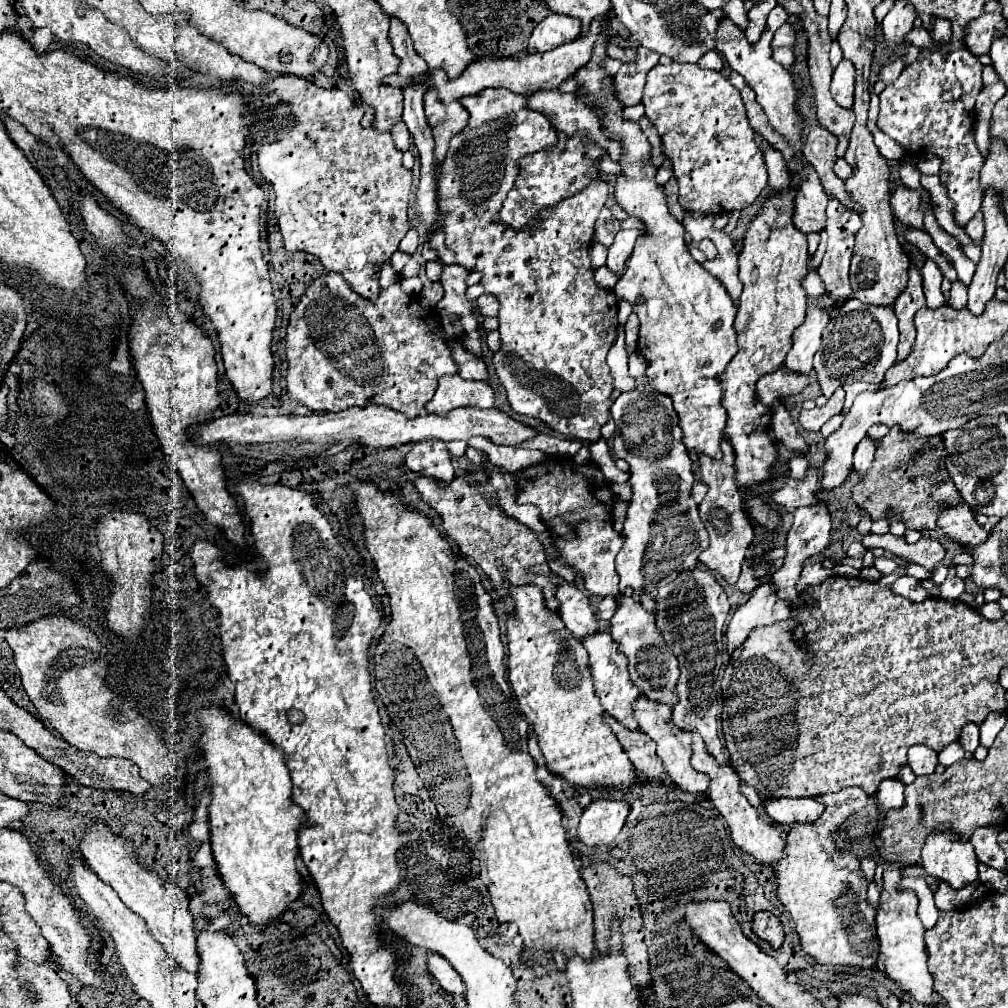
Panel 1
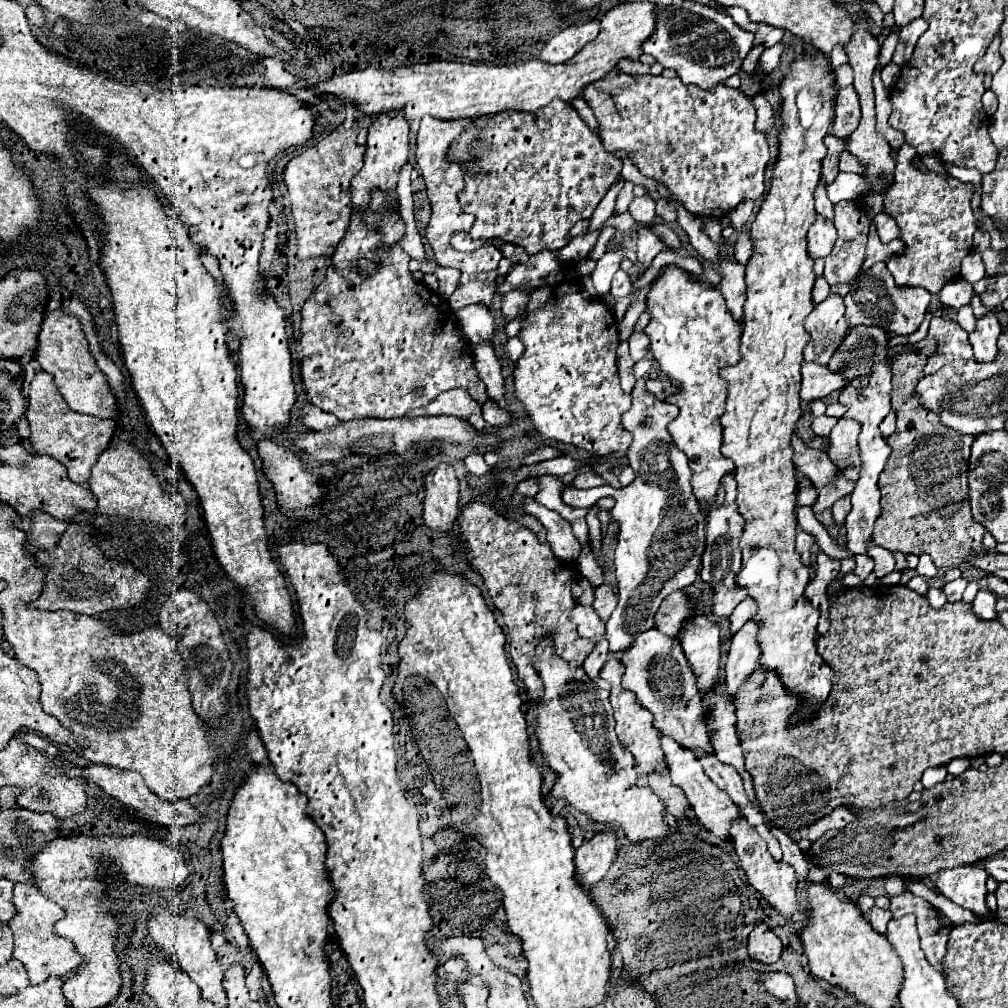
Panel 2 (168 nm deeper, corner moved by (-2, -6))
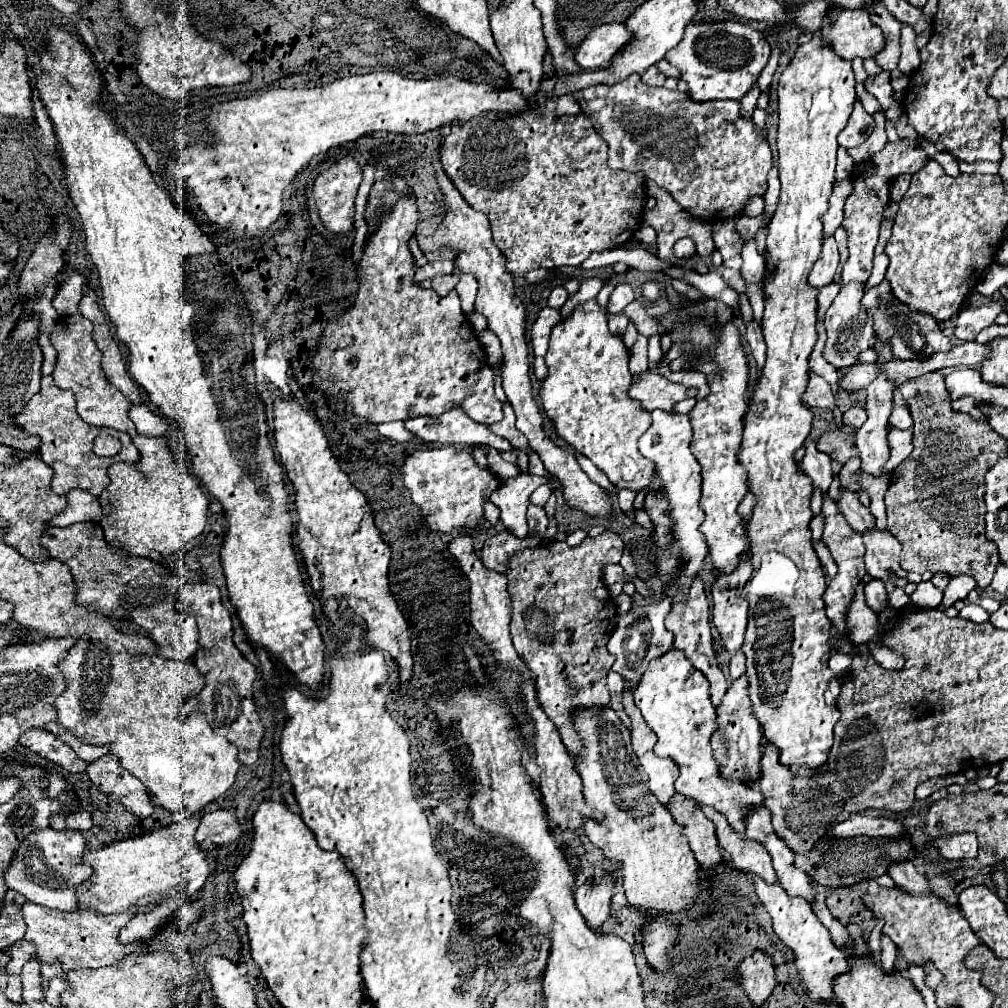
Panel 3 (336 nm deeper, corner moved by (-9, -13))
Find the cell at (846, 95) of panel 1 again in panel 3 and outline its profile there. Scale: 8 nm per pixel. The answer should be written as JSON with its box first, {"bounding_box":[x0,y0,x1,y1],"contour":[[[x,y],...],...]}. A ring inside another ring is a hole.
{"bounding_box":[839,102,875,150],"contour":[[[857,102],[847,126],[839,132],[839,146],[849,150],[849,148],[855,148],[855,146],[863,144],[869,138],[869,134],[873,132],[873,128],[875,128],[873,116],[869,116],[863,110],[861,102]]]}

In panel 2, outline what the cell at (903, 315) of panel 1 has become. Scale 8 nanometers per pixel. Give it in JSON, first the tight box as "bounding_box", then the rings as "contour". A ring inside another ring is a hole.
{"bounding_box":[872,345,986,571],"contour":[[[912,345],[892,347],[892,409],[896,411],[896,431],[886,439],[892,453],[878,479],[878,487],[882,491],[882,499],[880,499],[882,513],[874,523],[872,539],[876,545],[882,545],[890,551],[902,551],[902,553],[914,553],[914,555],[928,553],[934,559],[934,565],[940,571],[946,571],[950,567],[958,567],[960,563],[966,563],[968,551],[980,551],[982,537],[986,533],[986,529],[978,521],[974,521],[970,513],[968,481],[954,479],[956,475],[966,477],[972,437],[944,427],[942,423],[938,423],[938,415],[924,411],[924,407],[916,403],[916,397],[912,397],[912,391],[916,383],[924,377],[922,367],[926,363],[926,355],[920,355],[920,351],[910,351],[910,349]]]}

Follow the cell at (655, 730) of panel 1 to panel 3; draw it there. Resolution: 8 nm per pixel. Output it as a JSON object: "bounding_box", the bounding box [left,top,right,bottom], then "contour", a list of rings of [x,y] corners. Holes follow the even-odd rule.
{"bounding_box":[699,806,777,884],"contour":[[[699,806],[699,808],[717,826],[719,844],[723,846],[723,850],[731,858],[733,868],[737,868],[741,872],[757,874],[769,884],[777,882],[777,874],[771,866],[771,856],[767,854],[767,850],[763,846],[759,846],[755,840],[739,838],[735,834],[735,830],[731,830],[727,818],[723,818],[723,814],[719,814],[717,810],[711,810],[711,808],[705,808],[705,806]]]}

